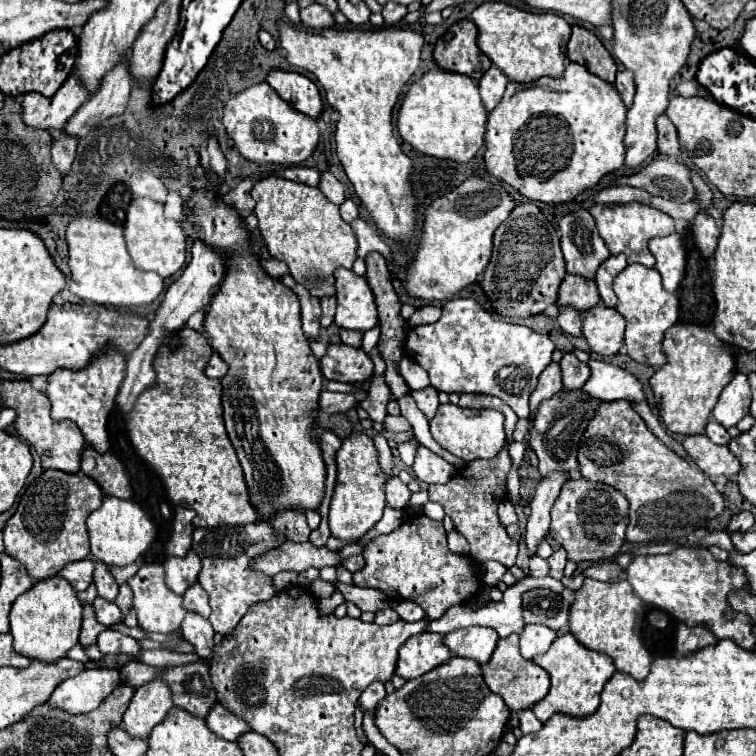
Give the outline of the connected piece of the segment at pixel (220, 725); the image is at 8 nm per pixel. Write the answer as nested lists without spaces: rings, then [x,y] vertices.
[[[223,705],[213,707],[213,711],[207,715],[207,725],[211,727],[211,731],[227,741],[237,741],[243,733],[249,733],[251,727],[237,715],[233,715],[231,711],[227,711]]]

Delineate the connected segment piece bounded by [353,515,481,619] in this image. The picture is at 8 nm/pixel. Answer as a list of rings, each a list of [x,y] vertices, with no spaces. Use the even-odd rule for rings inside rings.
[[[413,515],[407,521],[403,521],[401,527],[397,527],[395,531],[371,539],[363,551],[363,557],[365,557],[365,567],[353,573],[353,585],[377,589],[385,593],[387,599],[413,601],[425,611],[427,619],[439,619],[449,607],[465,603],[479,593],[481,574],[477,567],[475,572],[475,566],[473,571],[471,557],[451,553],[447,549],[447,533],[443,529],[443,521],[433,521],[425,515]]]

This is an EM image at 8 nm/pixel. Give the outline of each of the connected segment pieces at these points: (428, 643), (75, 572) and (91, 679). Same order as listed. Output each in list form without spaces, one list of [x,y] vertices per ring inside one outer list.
[[[421,633],[407,639],[405,645],[399,649],[395,675],[409,681],[443,665],[451,657],[451,653],[441,643],[441,639],[443,635],[437,633]]]
[[[83,559],[83,561],[75,561],[71,565],[65,565],[59,571],[59,575],[63,579],[67,579],[75,591],[85,591],[93,579],[93,567],[95,567],[95,563],[91,559]]]
[[[95,667],[81,671],[79,675],[63,681],[51,695],[49,703],[53,707],[61,707],[69,713],[89,713],[97,709],[103,699],[117,687],[119,683],[117,669]]]

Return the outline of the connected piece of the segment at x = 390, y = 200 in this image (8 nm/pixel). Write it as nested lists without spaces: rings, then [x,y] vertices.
[[[277,19],[279,27],[279,47],[285,49],[285,59],[301,67],[317,77],[317,81],[323,85],[327,103],[339,111],[339,121],[337,121],[337,131],[335,131],[335,143],[337,143],[337,157],[353,183],[359,199],[375,219],[377,227],[395,241],[409,241],[413,237],[415,229],[415,205],[417,201],[413,199],[411,185],[409,185],[409,175],[413,171],[413,163],[407,155],[403,155],[395,135],[393,135],[393,125],[391,125],[391,115],[393,107],[405,87],[405,83],[411,79],[411,75],[419,67],[419,57],[421,57],[421,47],[423,47],[423,37],[417,29],[411,27],[379,27],[379,29],[351,29],[351,31],[339,31],[335,27],[323,29],[323,31],[297,31],[291,23],[285,23]]]

